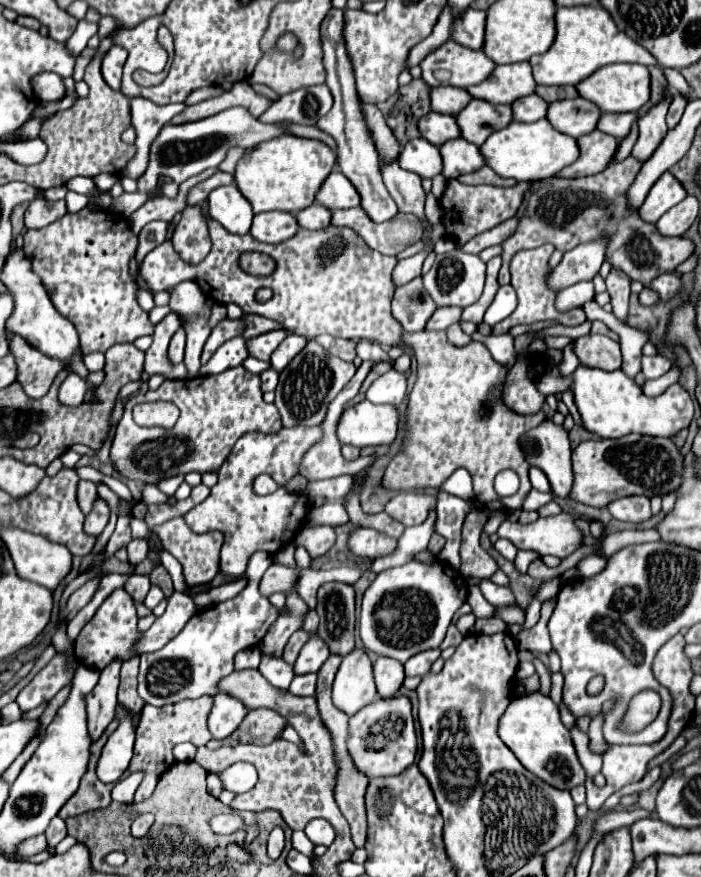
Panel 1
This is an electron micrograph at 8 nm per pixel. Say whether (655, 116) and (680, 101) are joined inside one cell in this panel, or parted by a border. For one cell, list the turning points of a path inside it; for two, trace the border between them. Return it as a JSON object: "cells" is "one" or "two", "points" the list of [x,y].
{"cells":"two","points":[[670,129],[668,127],[666,117],[668,114],[670,103],[672,102],[672,95]]}

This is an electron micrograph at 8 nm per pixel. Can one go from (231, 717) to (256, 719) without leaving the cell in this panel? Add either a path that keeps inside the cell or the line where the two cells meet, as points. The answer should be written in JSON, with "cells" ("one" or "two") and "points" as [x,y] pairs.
{"cells":"two","points":[[213,739],[228,738],[241,725],[241,722],[244,719],[246,719],[250,709]]}

